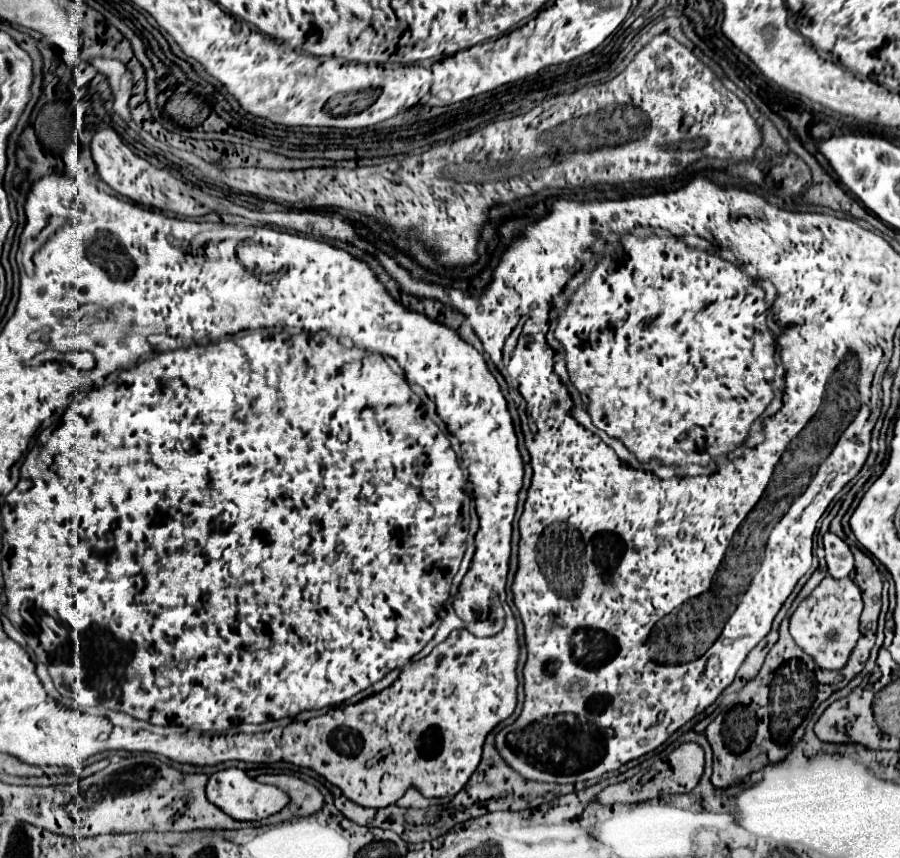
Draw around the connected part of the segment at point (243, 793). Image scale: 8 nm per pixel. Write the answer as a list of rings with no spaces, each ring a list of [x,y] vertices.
[[[236,767],[214,773],[208,781],[206,795],[208,795],[208,801],[212,801],[218,809],[228,813],[236,821],[262,821],[274,813],[280,813],[290,801],[290,797],[284,795],[284,791],[280,791],[278,787],[258,783],[256,779],[248,777],[246,771]]]

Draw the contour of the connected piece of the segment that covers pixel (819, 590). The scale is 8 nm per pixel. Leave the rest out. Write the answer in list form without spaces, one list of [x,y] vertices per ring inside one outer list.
[[[824,577],[822,583],[812,591],[808,599],[800,603],[790,619],[790,633],[798,647],[808,653],[816,665],[824,671],[840,671],[860,639],[860,613],[862,597],[860,589],[846,579]]]

